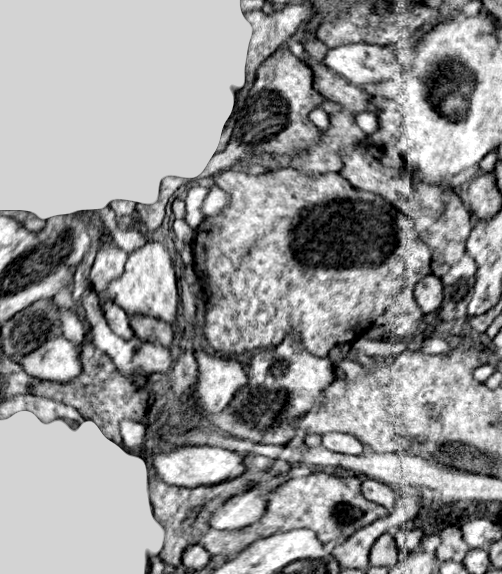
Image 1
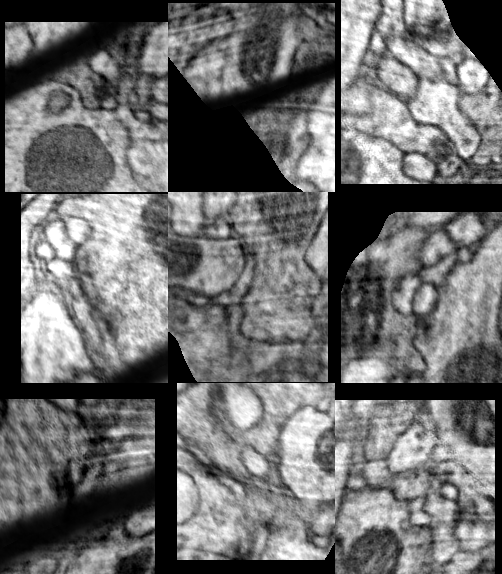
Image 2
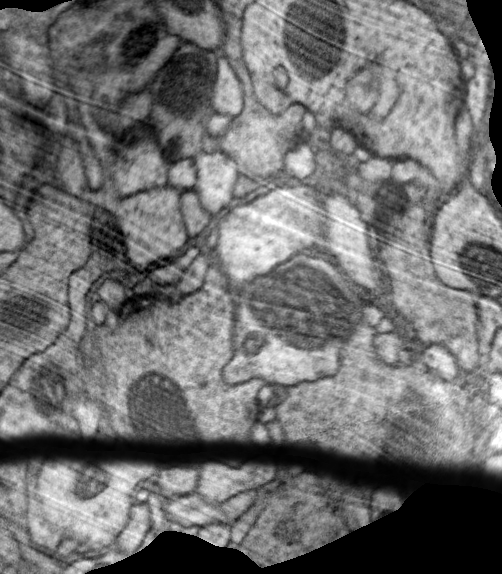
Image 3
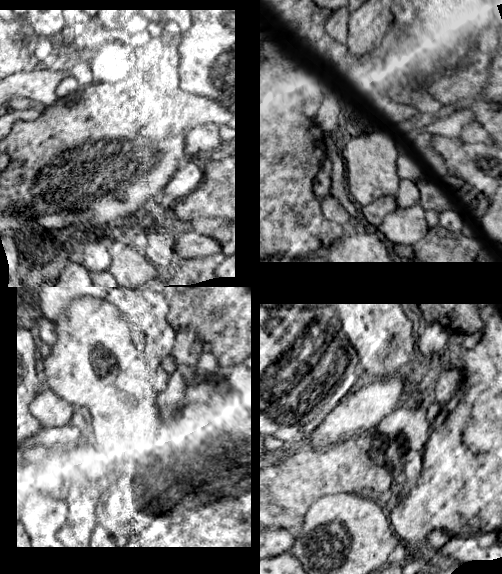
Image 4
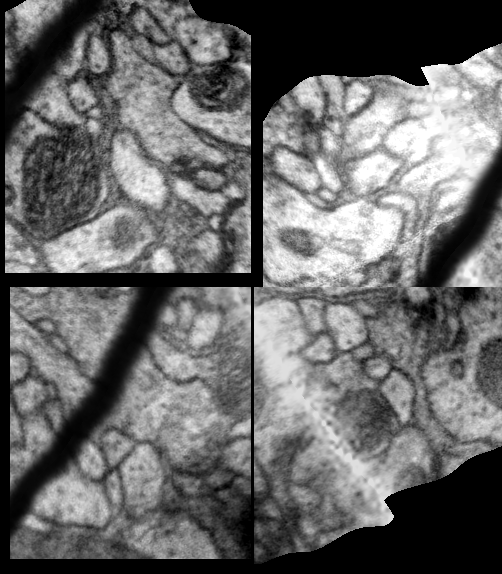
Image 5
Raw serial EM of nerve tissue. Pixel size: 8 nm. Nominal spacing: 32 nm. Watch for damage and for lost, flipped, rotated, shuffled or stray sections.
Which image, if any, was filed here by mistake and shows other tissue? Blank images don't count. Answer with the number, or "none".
none

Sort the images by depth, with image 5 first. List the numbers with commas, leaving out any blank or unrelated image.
5, 4, 3, 2, 1

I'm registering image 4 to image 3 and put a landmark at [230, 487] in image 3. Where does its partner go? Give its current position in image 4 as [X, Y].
[34, 526]

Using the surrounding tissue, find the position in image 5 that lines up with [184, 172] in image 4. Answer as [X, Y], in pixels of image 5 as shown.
[93, 61]

